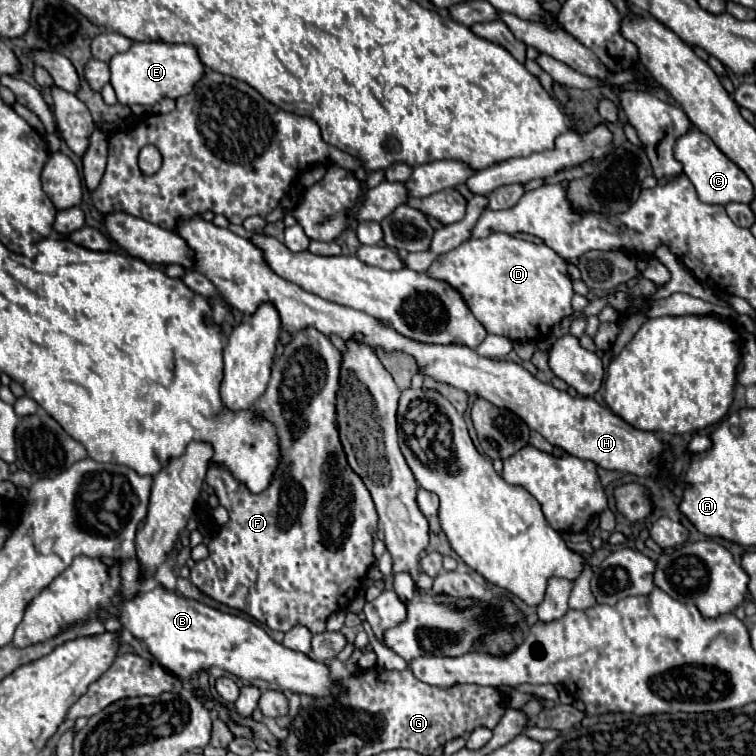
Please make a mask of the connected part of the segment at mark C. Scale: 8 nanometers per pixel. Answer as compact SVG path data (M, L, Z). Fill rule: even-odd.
M693 130L685 136L681 136L675 144L675 158L683 164L683 172L687 174L687 178L693 182L699 200L705 204L719 204L725 206L729 202L743 202L743 204L751 204L755 200L755 192L753 192L753 184L747 178L747 174L733 164L715 144L709 136L701 134L699 130Z

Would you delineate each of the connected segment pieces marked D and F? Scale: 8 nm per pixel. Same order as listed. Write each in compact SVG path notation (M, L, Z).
M497 232L487 238L471 238L453 252L445 252L435 258L431 268L427 270L431 278L445 280L451 284L467 302L469 310L475 314L475 318L485 326L489 334L505 336L509 340L545 340L551 332L551 328L565 316L573 312L571 298L573 298L573 286L567 276L567 262L555 254L545 244L527 242L521 238L513 238L509 234Z
M305 328L297 334L293 334L293 340L285 346L285 352L279 358L275 358L267 390L257 402L257 410L267 420L271 420L275 424L277 434L279 434L279 446L281 446L281 462L279 462L279 468L277 468L269 488L261 494L251 494L243 484L239 484L227 470L223 470L219 466L211 466L207 470L207 476L205 476L205 482L209 486L213 486L213 490L219 498L219 504L229 512L229 522L223 524L219 534L209 542L209 558L195 562L195 566L191 568L191 582L203 594L213 598L215 602L221 602L221 604L227 604L229 608L241 610L241 612L249 614L251 618L255 618L257 622L269 626L271 630L287 632L293 626L301 624L301 626L309 628L313 634L325 632L325 620L329 618L329 614L349 606L349 602L355 598L355 594L361 586L363 576L375 564L375 558L373 558L371 550L373 550L373 534L377 532L377 512L375 512L369 490L365 488L361 478L349 468L349 464L345 460L345 452L343 452L343 446L339 442L339 432L337 432L337 424L335 424L335 396L337 396L337 388L339 388L339 364L341 364L341 352L331 344L331 340L325 334L317 332L315 328Z

